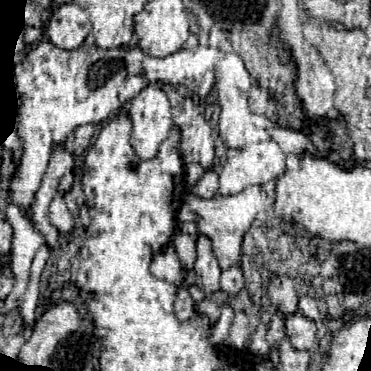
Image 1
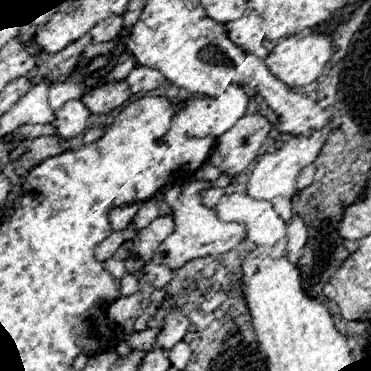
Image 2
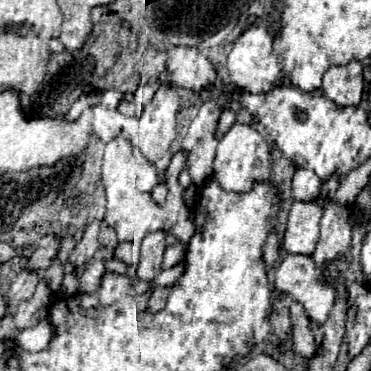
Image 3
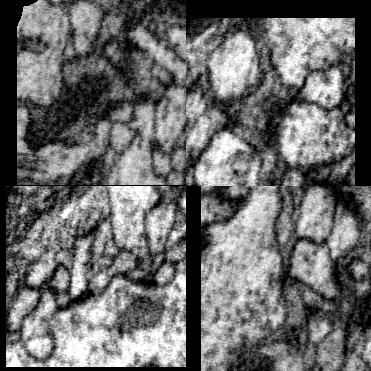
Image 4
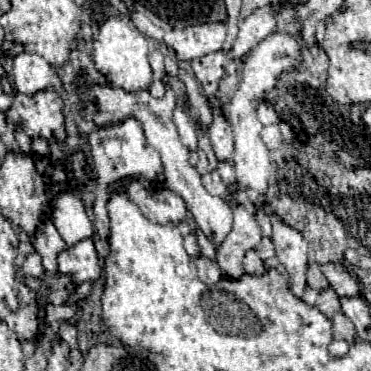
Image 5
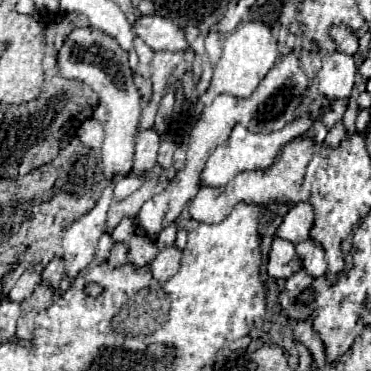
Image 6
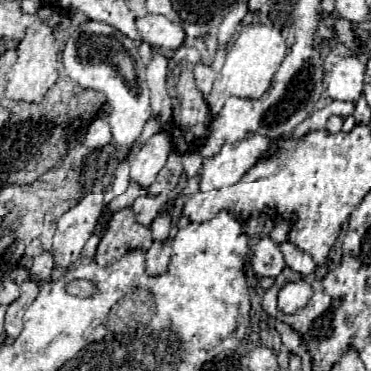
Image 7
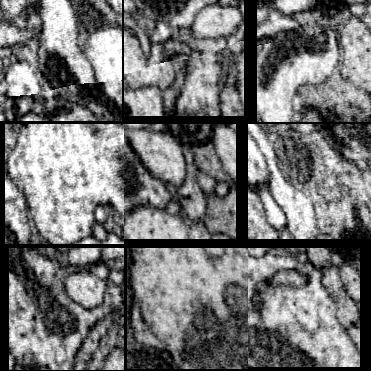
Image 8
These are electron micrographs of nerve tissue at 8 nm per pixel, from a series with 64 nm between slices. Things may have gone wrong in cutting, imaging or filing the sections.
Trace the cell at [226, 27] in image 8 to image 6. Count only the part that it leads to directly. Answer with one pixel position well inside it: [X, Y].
[159, 34]

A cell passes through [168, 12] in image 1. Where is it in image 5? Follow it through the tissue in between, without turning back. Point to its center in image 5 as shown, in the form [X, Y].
[120, 53]

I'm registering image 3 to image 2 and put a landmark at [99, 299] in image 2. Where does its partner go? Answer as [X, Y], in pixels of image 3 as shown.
[108, 304]

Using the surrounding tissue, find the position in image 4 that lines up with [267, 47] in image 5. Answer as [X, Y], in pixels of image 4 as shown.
[120, 46]

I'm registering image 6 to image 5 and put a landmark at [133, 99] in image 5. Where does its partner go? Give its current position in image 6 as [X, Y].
[237, 99]

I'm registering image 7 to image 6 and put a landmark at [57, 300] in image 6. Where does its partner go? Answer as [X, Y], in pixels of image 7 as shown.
[46, 300]

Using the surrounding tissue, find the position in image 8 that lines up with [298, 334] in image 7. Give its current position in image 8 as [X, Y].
[81, 329]

